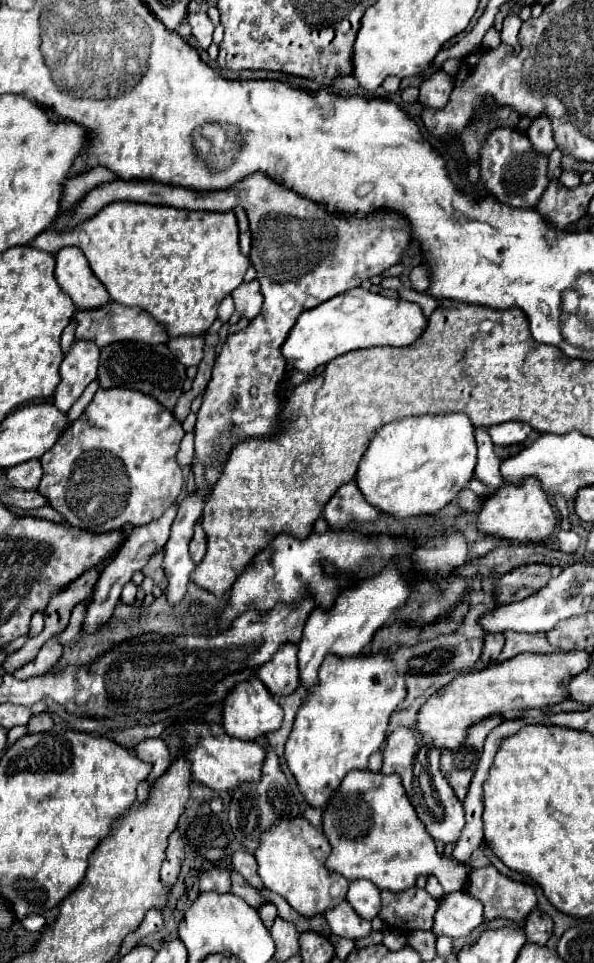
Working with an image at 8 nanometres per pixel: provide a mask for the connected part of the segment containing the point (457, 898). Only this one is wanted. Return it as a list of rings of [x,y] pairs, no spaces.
[[[466,891],[448,893],[438,901],[432,933],[452,939],[470,935],[484,921],[482,905]]]

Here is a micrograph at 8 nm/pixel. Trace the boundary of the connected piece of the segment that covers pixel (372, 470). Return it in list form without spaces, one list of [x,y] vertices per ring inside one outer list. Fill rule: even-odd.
[[[464,413],[420,415],[384,425],[364,453],[356,485],[380,513],[396,519],[432,515],[444,509],[474,477],[474,427]]]

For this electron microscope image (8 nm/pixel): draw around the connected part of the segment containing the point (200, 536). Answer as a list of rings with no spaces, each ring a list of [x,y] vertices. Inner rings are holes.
[[[196,523],[194,527],[194,537],[192,537],[192,543],[190,543],[190,555],[192,555],[192,561],[198,565],[202,561],[206,553],[206,533],[202,529],[200,523]]]

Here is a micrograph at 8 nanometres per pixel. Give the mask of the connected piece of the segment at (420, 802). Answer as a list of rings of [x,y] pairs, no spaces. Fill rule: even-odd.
[[[400,727],[386,739],[382,771],[386,775],[396,773],[402,777],[402,785],[412,807],[416,809],[420,821],[426,825],[426,831],[434,839],[440,839],[444,843],[456,843],[464,829],[464,809],[438,769],[440,755],[442,751],[428,737],[418,735],[414,727]]]

